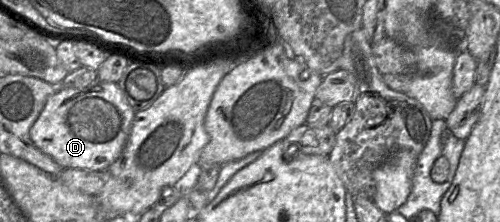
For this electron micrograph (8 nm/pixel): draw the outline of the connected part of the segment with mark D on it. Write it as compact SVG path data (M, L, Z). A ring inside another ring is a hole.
M95 80L83 88L66 88L48 98L40 115L30 128L30 138L37 148L49 155L62 169L107 169L121 155L136 115L118 83Z

